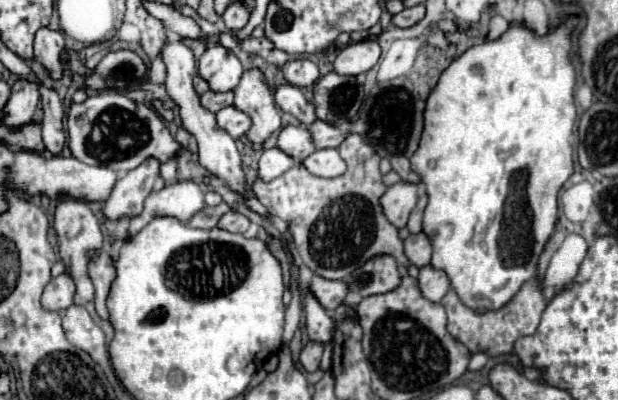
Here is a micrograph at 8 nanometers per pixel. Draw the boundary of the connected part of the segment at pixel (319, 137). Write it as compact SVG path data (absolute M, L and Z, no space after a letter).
M314 121L308 131L312 133L312 139L316 143L318 149L324 149L324 147L340 147L340 143L350 135L350 131L344 131L340 127L332 127L330 123L324 123L324 121Z

